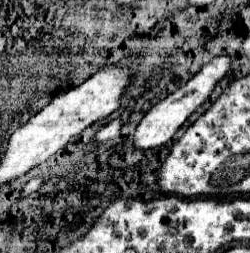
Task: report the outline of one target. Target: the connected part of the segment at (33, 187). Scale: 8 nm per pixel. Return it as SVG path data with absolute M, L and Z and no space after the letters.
M32 178L32 180L28 180L28 182L24 184L22 192L20 192L20 200L24 200L24 198L28 198L30 194L38 192L38 190L42 188L42 184L44 184L44 178Z

